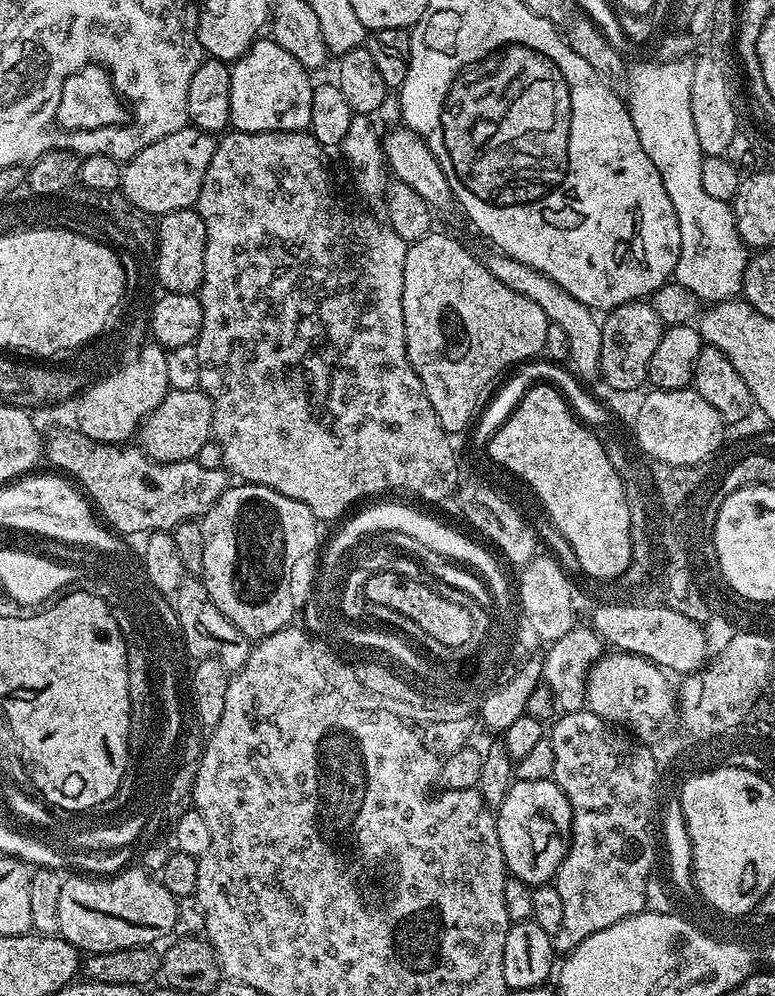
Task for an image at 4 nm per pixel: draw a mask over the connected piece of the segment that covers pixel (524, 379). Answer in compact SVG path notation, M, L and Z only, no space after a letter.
M530 362L523 365L516 373L496 394L492 402L487 406L486 410L481 411L477 417L472 431L474 430L473 445L478 448L487 447L492 436L496 433L497 429L504 424L506 418L517 408L521 399L529 391L532 385L539 380L545 380L552 383L555 387L559 388L561 395L568 401L568 405L572 408L573 413L577 419L587 424L592 428L599 428L598 426L606 425L610 420L609 410L600 402L598 402L585 388L587 388L581 381L563 365L554 362L543 362L544 364L536 364L540 362Z

